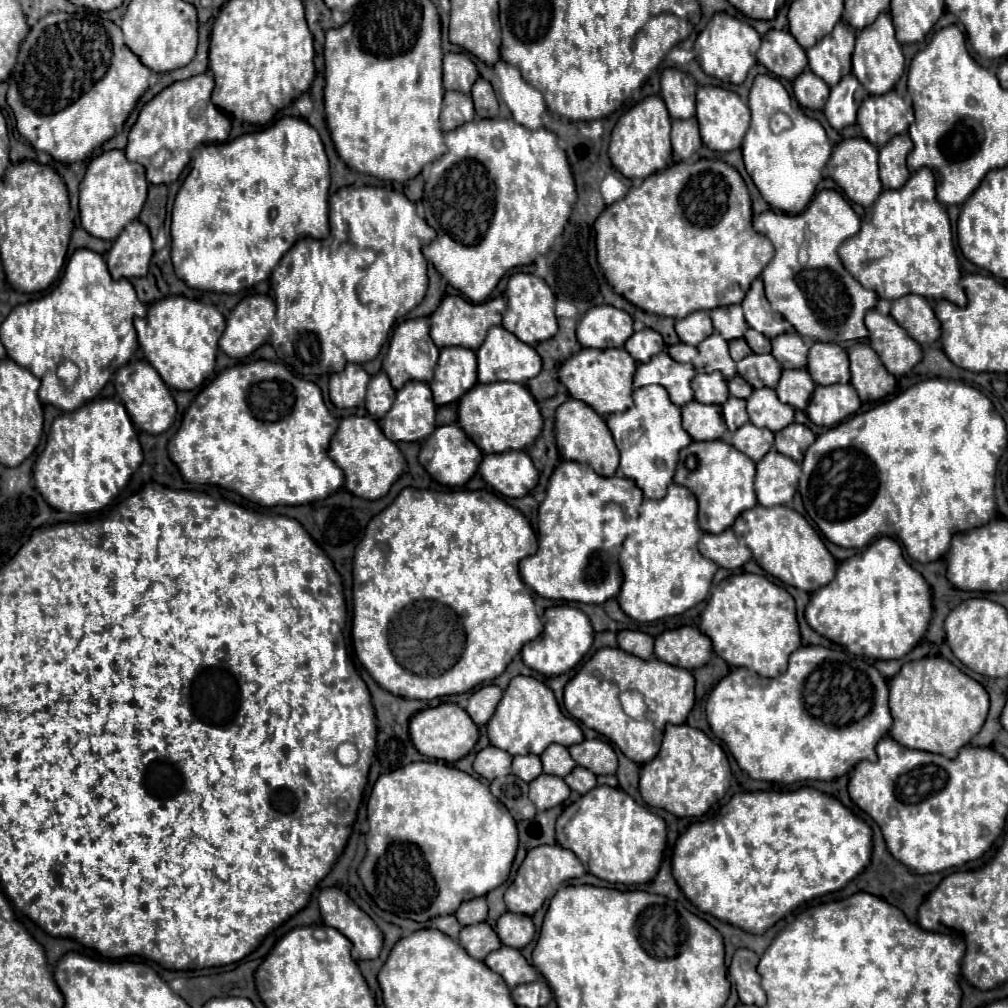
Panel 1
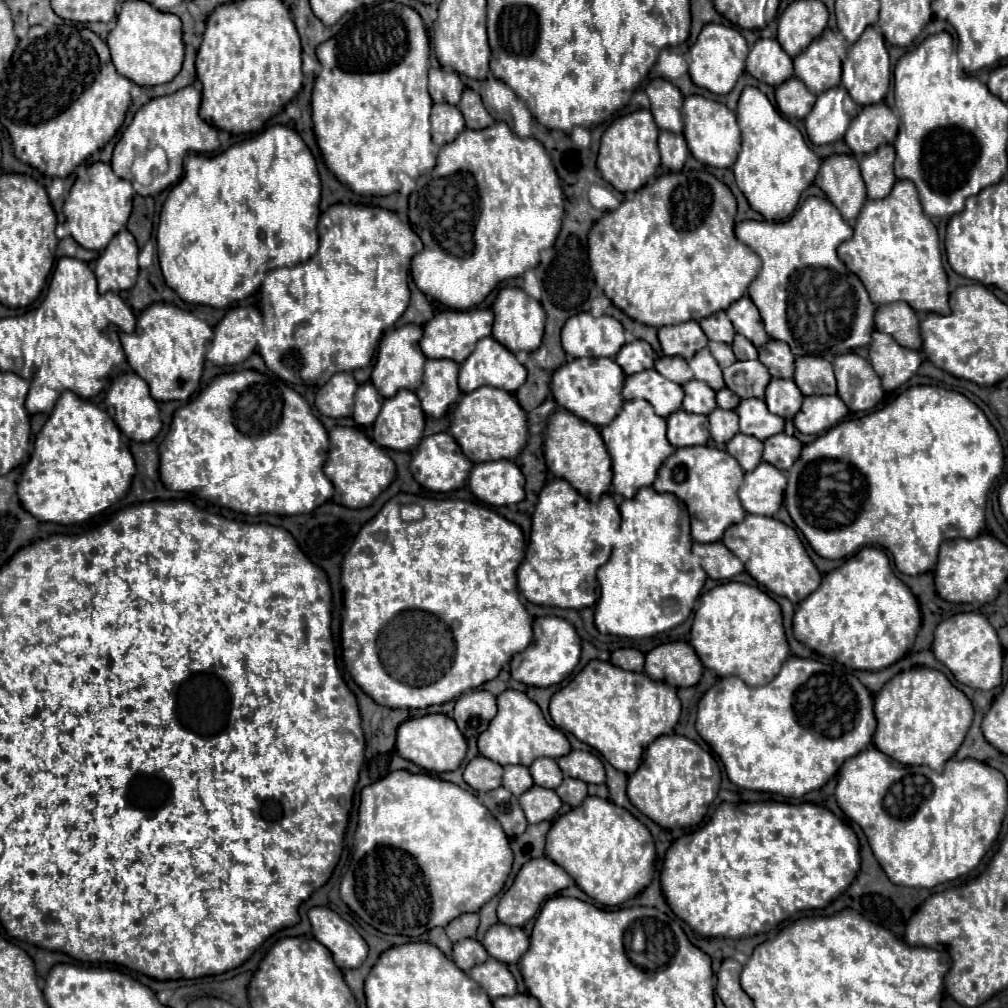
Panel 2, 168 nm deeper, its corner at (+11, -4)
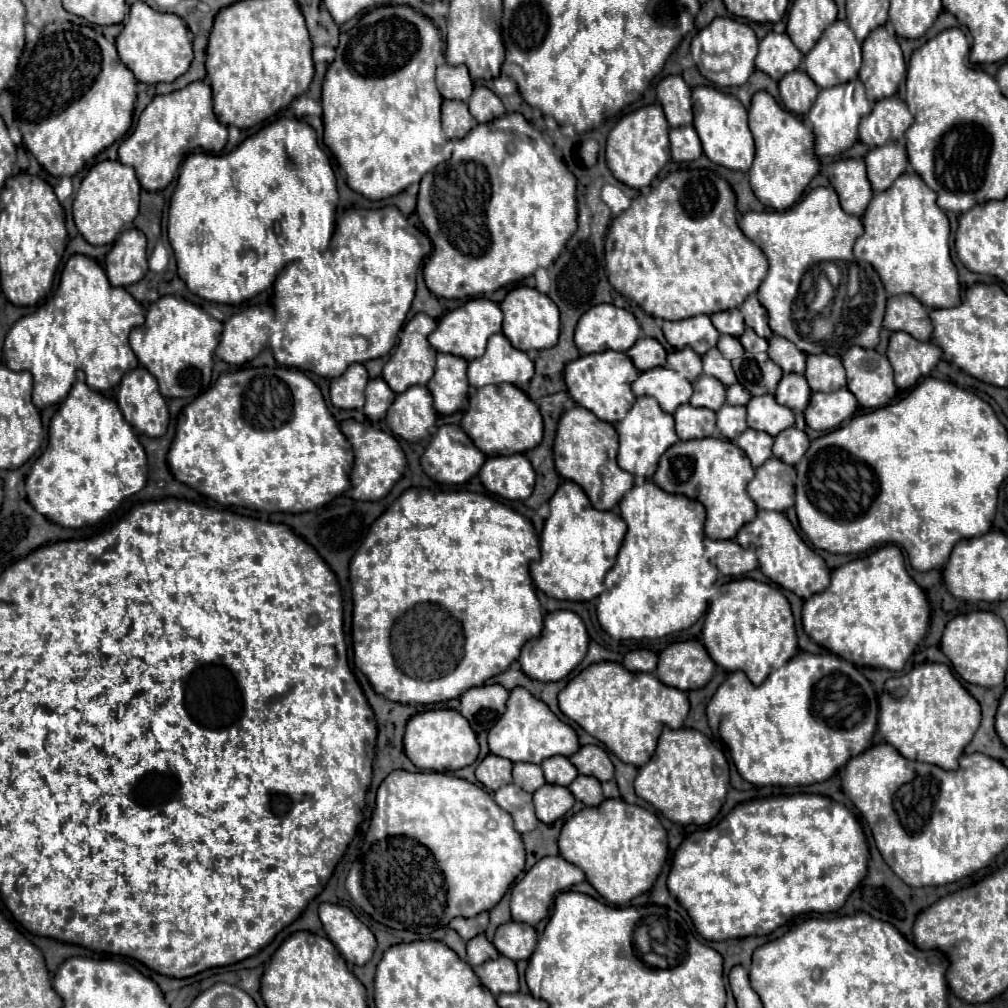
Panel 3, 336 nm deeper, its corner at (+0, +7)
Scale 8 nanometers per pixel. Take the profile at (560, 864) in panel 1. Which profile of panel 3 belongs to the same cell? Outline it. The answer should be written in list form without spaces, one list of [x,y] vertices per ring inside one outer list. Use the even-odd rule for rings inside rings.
[[[561,855],[555,857],[543,857],[539,859],[527,873],[525,877],[513,885],[511,889],[511,915],[515,921],[519,923],[529,923],[529,925],[537,925],[549,911],[549,905],[553,903],[553,899],[567,891],[569,887],[581,883],[585,879],[585,873],[577,867],[571,865],[567,859],[563,859]]]

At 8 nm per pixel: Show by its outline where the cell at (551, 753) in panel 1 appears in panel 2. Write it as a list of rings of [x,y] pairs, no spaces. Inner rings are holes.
[[[540,758],[540,760],[534,760],[532,766],[530,766],[530,774],[534,778],[534,784],[536,786],[542,786],[542,788],[558,788],[564,780],[564,774],[560,772],[556,760],[552,758]]]

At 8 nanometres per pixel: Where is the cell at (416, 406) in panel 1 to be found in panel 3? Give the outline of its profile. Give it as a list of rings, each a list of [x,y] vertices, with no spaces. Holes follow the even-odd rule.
[[[413,385],[399,393],[387,411],[385,423],[389,431],[405,441],[419,441],[435,425],[437,413],[433,409],[433,397],[427,387]]]

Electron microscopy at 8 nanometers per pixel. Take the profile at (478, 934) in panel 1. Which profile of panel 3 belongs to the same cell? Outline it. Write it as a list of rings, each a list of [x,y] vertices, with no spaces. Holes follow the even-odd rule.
[[[479,935],[479,937],[473,937],[471,941],[467,941],[467,963],[469,965],[475,967],[487,959],[497,959],[497,957],[499,957],[499,951],[485,935]]]

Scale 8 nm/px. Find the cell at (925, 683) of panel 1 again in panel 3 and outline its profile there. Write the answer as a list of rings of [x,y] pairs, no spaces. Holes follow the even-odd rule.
[[[921,663],[901,677],[885,683],[879,697],[879,733],[903,757],[957,769],[959,755],[975,735],[981,721],[979,701],[959,683],[945,663]]]

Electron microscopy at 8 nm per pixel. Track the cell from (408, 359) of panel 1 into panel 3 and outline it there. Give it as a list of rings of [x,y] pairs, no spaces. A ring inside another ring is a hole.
[[[417,313],[399,333],[399,343],[389,357],[389,361],[383,367],[383,379],[395,393],[403,393],[411,385],[427,385],[427,381],[433,377],[433,367],[435,367],[435,357],[437,351],[429,345],[427,337],[431,331],[435,331],[437,321],[425,313]]]

